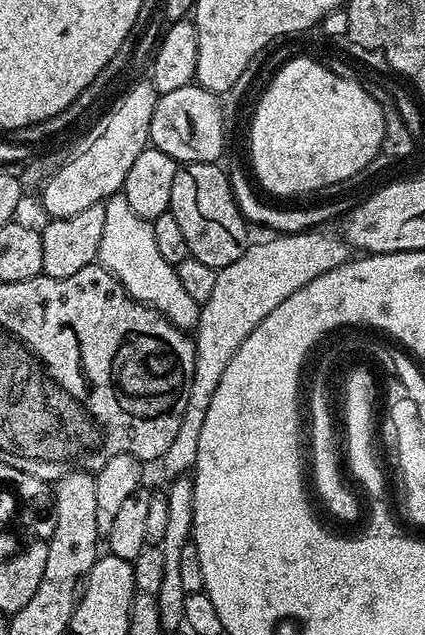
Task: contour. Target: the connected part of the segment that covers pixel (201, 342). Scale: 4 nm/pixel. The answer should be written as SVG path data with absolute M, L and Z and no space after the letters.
M321 229L281 233L269 238L273 239L265 239L262 243L254 242L246 247L239 261L231 261L231 265L220 268L215 277L215 286L211 289L211 297L200 304L195 328L195 373L187 409L183 413L183 421L179 421L179 433L175 433L175 441L171 441L171 449L167 449L163 457L163 463L169 467L196 467L199 433L207 417L207 405L211 405L211 397L219 387L219 377L223 377L223 369L227 369L239 345L247 341L247 337L261 324L263 317L267 317L271 309L287 301L291 293L301 289L315 277L346 263L351 255L350 248L340 238L332 239L331 236L324 235Z

